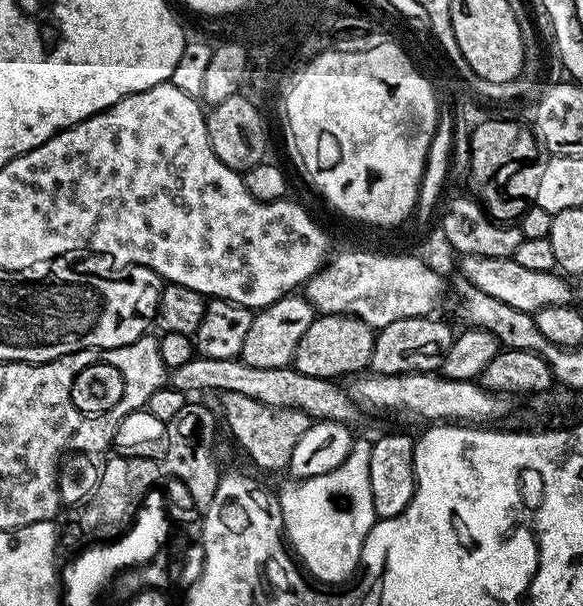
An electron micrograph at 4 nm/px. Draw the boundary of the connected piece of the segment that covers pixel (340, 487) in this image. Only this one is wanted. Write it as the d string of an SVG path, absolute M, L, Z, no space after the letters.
M356 439L349 450L349 458L345 458L337 470L291 482L283 493L278 493L283 531L294 555L314 579L325 584L342 584L356 575L365 538L376 522L373 490L369 490L371 446L370 439Z

